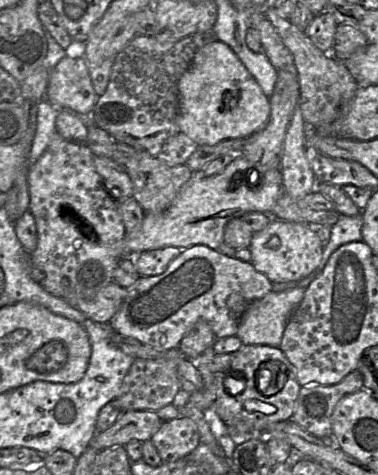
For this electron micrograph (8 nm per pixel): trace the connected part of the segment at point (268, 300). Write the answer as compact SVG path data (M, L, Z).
M304 288L269 292L253 301L243 313L236 336L243 345L279 347L285 327L303 300Z

